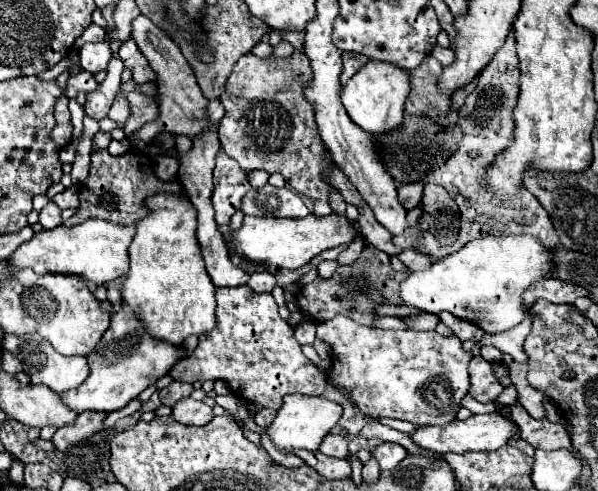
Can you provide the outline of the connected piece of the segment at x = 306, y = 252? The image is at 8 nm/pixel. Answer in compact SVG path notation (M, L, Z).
M247 215L237 231L227 231L225 239L233 247L233 251L253 263L271 265L277 269L299 269L307 265L315 255L325 249L349 243L359 229L341 215L315 217L307 215L303 219L277 219L277 217L251 217Z

